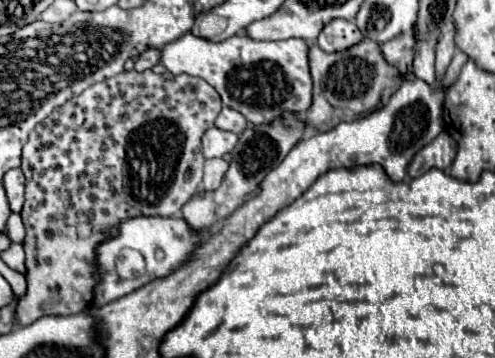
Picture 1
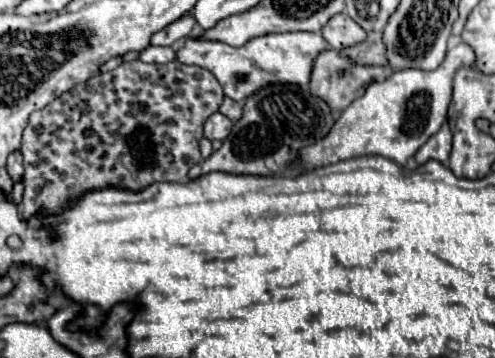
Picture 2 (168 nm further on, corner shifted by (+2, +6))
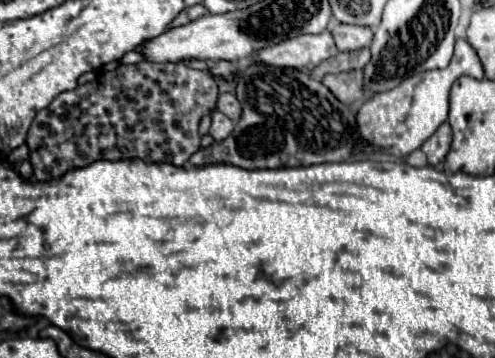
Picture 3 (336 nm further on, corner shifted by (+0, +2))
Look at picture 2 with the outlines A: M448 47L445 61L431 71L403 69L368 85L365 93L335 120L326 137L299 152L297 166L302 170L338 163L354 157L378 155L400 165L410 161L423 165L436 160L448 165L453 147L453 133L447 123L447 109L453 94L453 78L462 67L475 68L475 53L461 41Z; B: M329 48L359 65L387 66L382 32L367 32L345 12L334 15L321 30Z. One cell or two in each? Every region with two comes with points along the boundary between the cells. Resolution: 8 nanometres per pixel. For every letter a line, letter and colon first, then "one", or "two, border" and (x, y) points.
A: two, border (446, 122), (412, 156), (413, 158)
B: two, border (367, 32), (364, 40), (337, 51)

